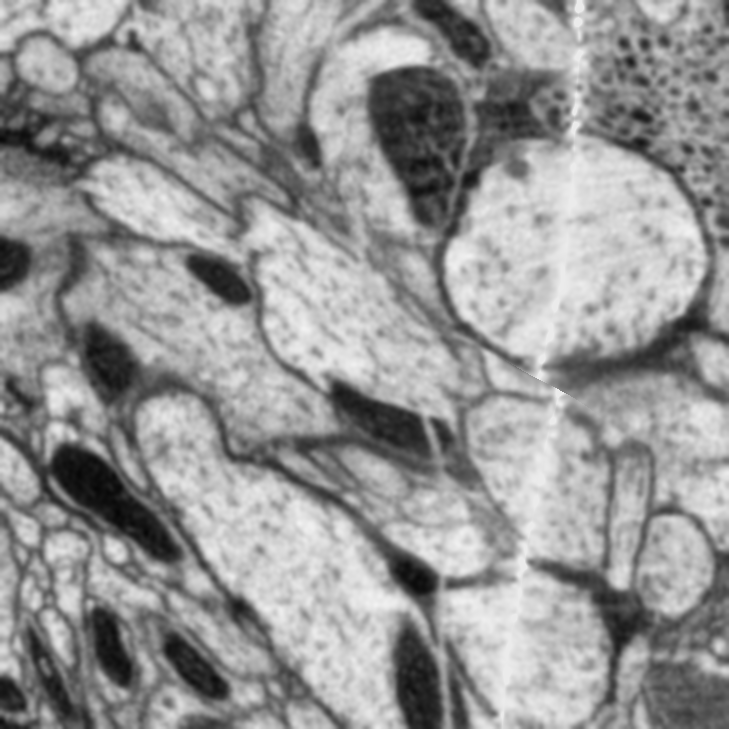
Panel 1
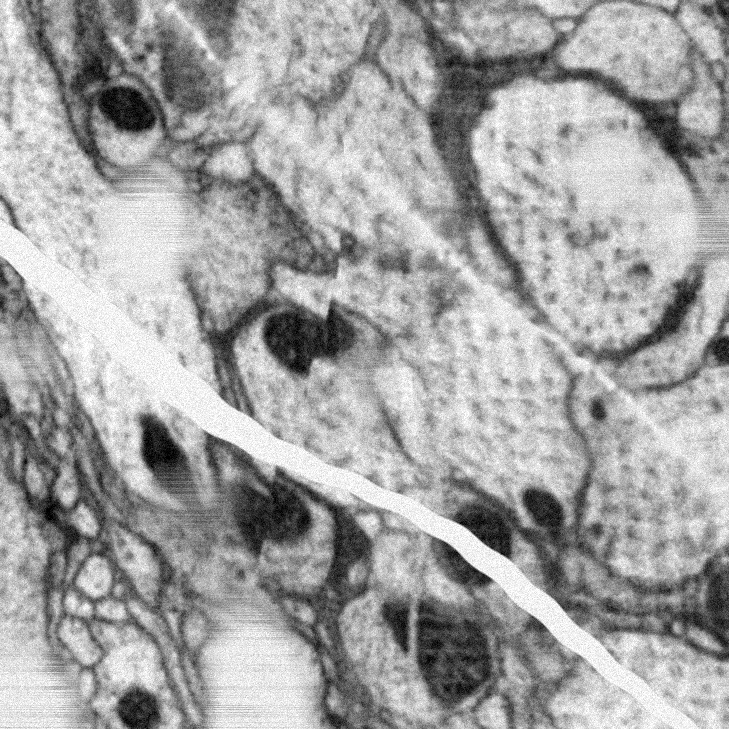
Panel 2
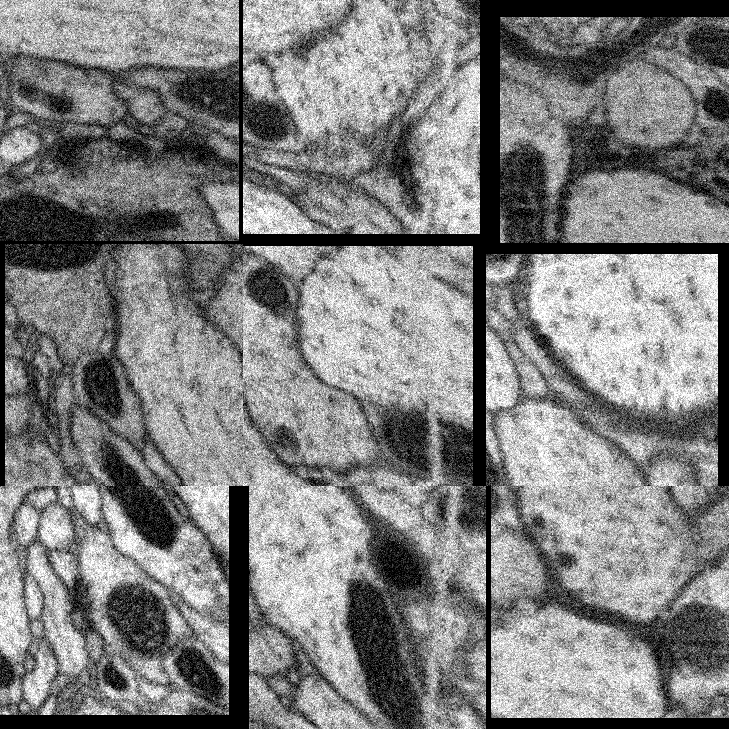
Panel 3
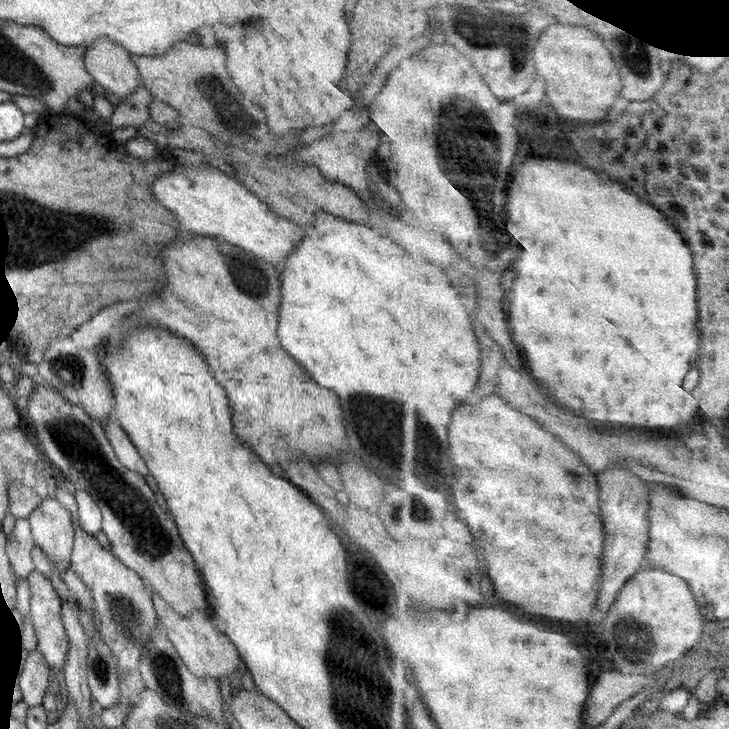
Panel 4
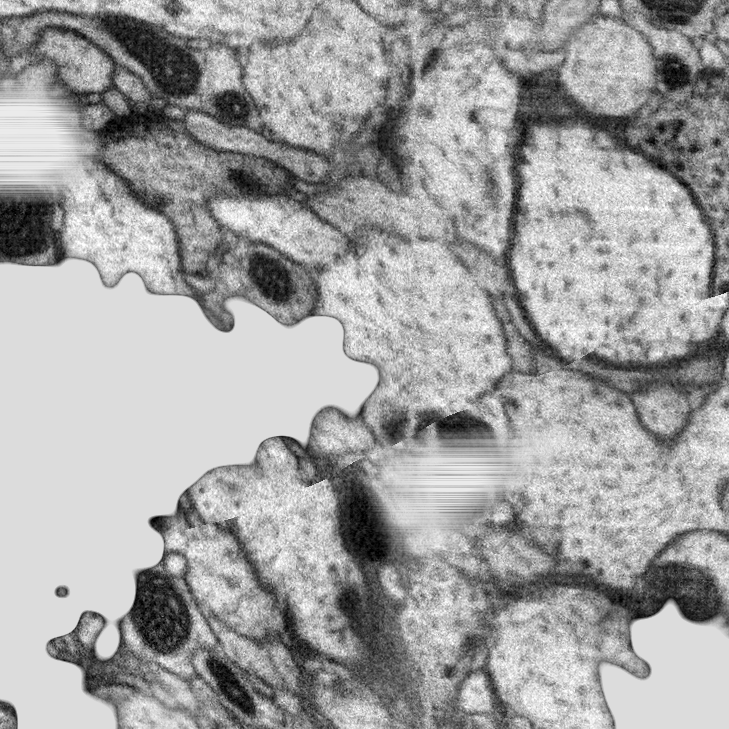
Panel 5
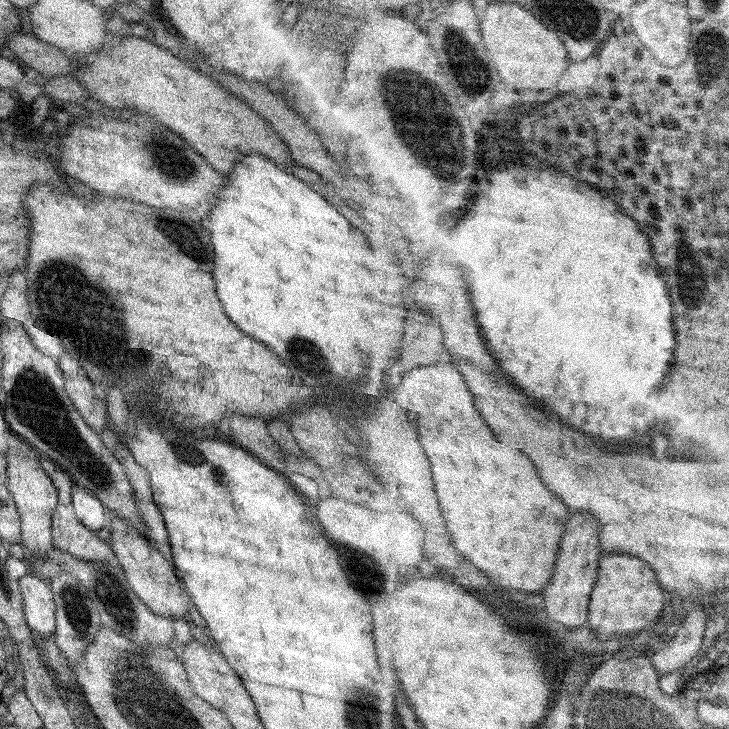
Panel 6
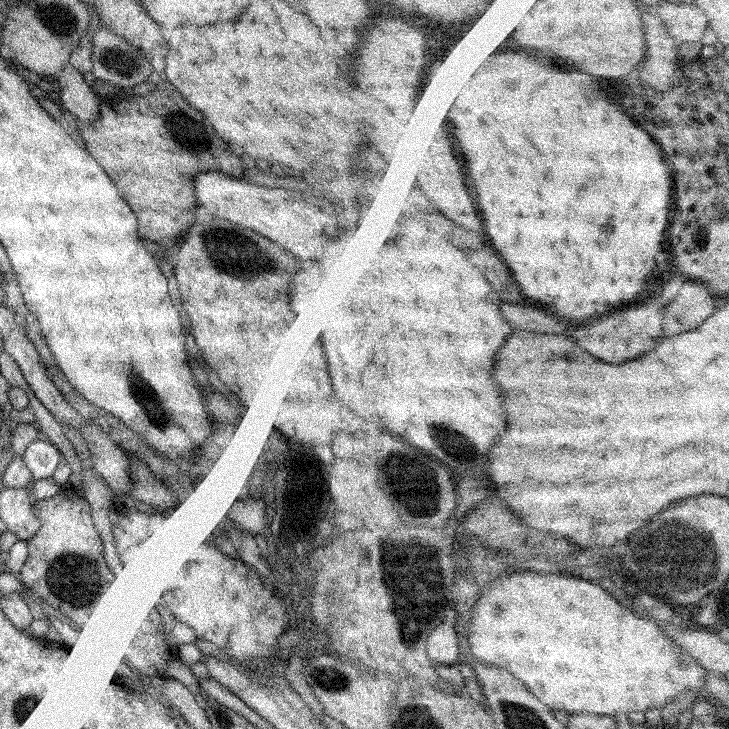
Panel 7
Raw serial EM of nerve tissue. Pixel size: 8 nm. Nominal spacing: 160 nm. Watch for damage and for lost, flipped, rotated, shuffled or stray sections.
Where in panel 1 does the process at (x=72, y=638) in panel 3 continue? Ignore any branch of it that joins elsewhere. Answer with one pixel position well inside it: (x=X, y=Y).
(x=58, y=630)

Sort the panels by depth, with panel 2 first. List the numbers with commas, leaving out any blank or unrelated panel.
2, 7, 5, 3, 4, 1, 6

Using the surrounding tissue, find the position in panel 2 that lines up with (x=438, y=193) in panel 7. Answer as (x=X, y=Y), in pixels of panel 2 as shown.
(x=464, y=238)

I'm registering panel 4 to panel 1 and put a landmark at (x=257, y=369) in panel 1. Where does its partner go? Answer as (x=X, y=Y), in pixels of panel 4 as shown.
(x=262, y=362)

